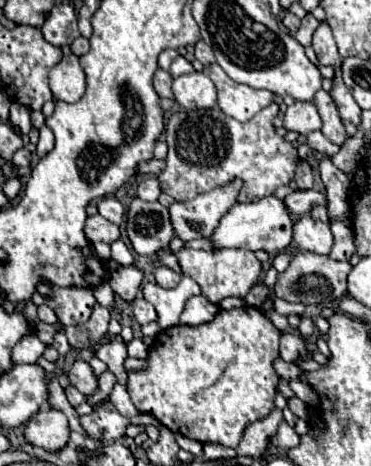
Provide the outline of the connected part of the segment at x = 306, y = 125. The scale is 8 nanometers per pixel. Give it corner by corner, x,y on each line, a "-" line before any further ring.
295,102
287,108
283,124
287,130
297,130
299,134
309,134
319,130
319,112
313,102

